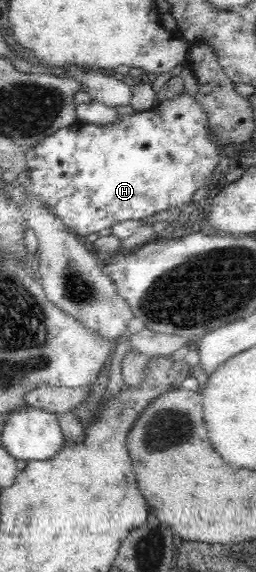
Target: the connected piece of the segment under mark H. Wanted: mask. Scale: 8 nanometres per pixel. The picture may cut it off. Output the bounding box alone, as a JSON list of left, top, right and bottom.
[25,92,219,236]

